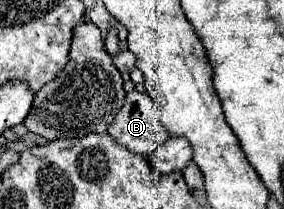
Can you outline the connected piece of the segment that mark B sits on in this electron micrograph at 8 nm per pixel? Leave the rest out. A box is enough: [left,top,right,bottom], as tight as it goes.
[109,90,169,156]

